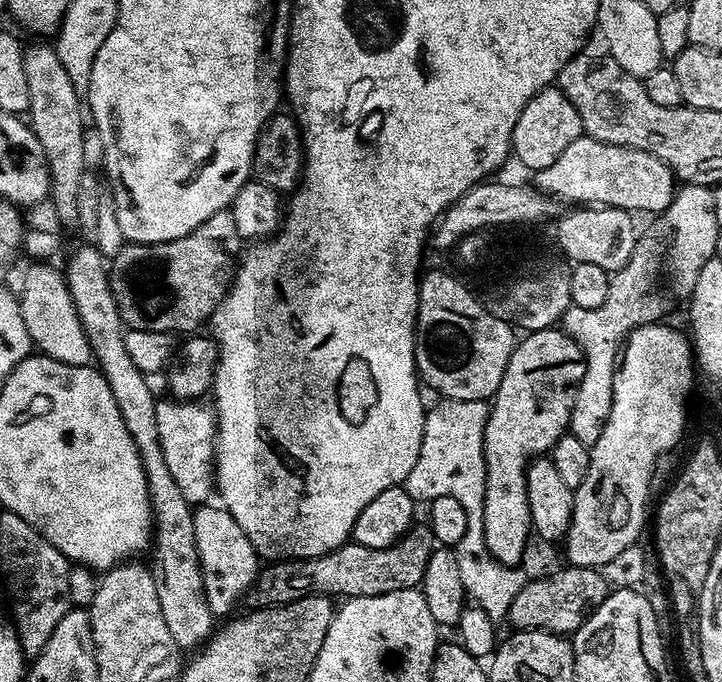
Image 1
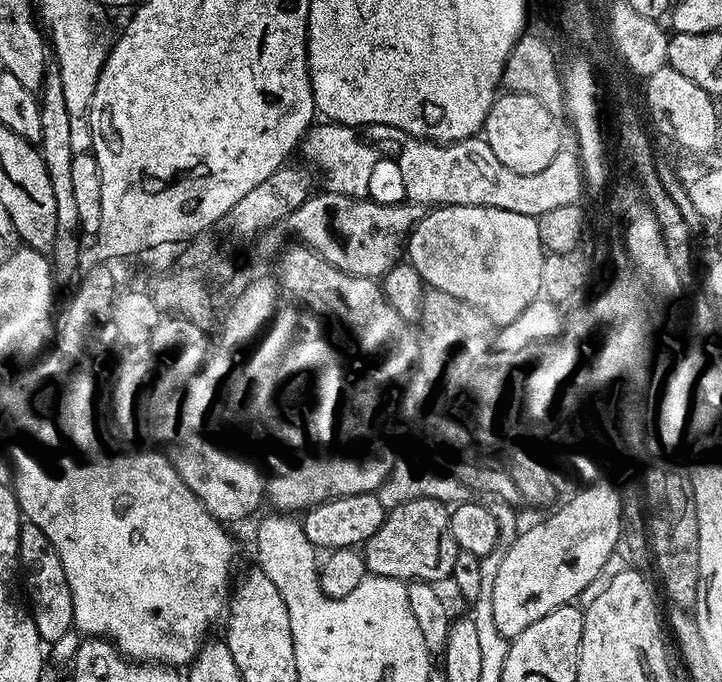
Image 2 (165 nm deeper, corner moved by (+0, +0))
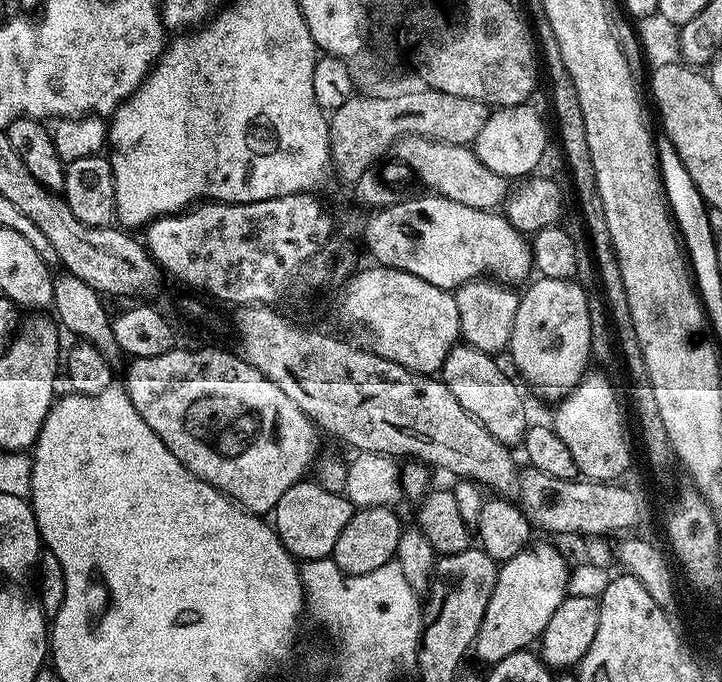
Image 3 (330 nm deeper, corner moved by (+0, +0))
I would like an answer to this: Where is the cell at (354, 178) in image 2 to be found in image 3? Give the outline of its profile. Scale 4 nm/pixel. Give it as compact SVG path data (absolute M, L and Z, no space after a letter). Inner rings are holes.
M408 136L395 144L394 154L428 187L425 189L429 193L445 196L454 202L462 202L462 206L486 212L499 209L508 198L509 177L498 176L492 170L486 170L486 166L482 166L482 162L467 144L447 144ZM472 168L477 173L472 172Z

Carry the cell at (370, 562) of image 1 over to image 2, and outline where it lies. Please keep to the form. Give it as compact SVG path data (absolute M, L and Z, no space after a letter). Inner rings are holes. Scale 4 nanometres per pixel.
M414 498L387 509L382 526L378 526L362 546L364 565L369 573L405 582L447 581L454 570L458 551L454 534L450 534L449 511L445 501L434 498Z

